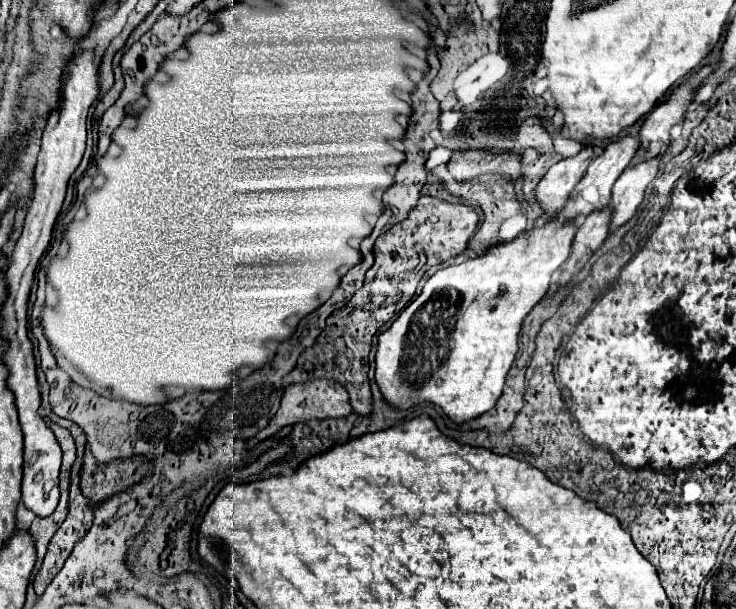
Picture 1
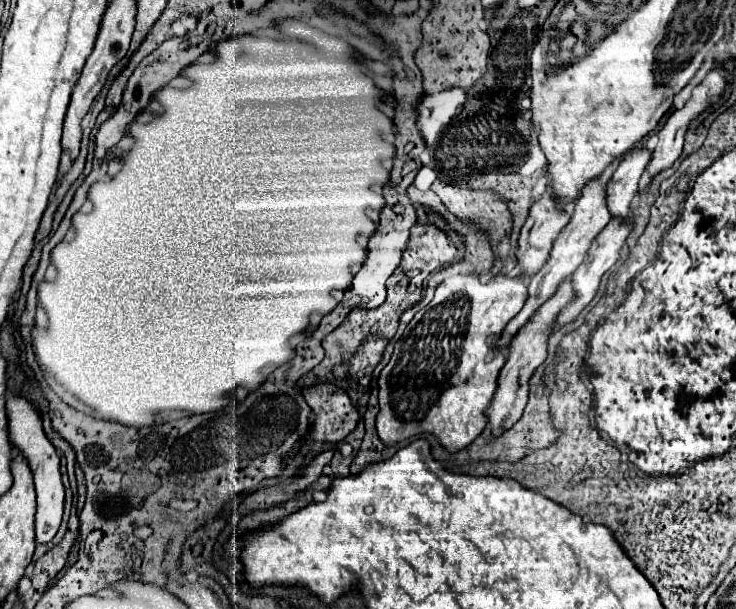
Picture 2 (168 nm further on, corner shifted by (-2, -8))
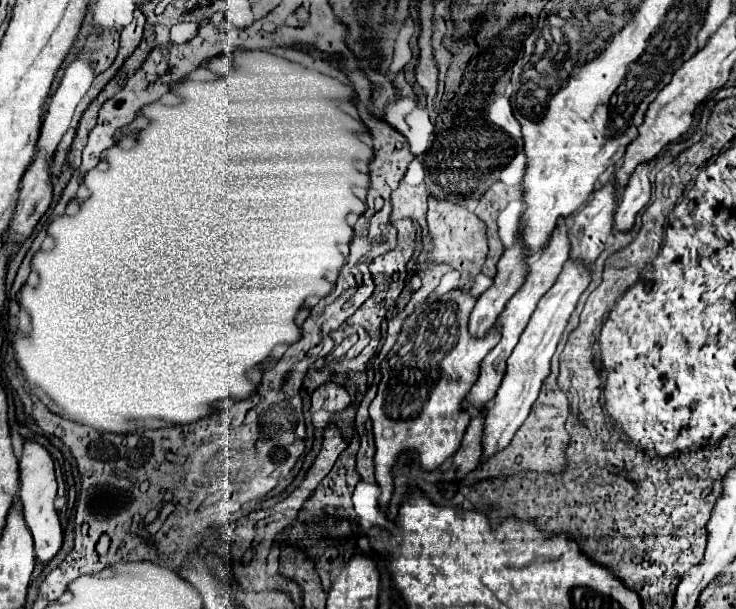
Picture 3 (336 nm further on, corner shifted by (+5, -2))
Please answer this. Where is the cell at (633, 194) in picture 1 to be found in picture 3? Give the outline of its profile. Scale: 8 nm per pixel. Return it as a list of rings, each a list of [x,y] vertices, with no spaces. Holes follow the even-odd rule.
[[[566,262],[558,280],[554,282],[554,286],[538,302],[538,308],[534,310],[524,334],[520,336],[520,342],[516,344],[512,356],[508,358],[508,368],[506,368],[506,376],[502,380],[502,386],[498,388],[496,398],[488,404],[486,418],[484,418],[480,462],[488,460],[488,456],[494,456],[496,452],[504,450],[510,444],[516,430],[528,418],[530,408],[532,408],[534,400],[538,398],[540,386],[542,386],[544,378],[550,374],[550,358],[556,350],[556,344],[566,328],[566,322],[568,322],[572,310],[576,308],[580,294],[588,286],[588,282],[590,282],[590,268],[582,266],[580,262],[578,264]]]

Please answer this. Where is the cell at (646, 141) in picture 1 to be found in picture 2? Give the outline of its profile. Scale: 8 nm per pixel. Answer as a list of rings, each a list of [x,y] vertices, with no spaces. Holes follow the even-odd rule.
[[[633,148],[625,154],[607,186],[607,206],[613,216],[625,218],[629,214],[629,202],[639,192],[639,180],[649,162],[651,150],[647,148]]]

